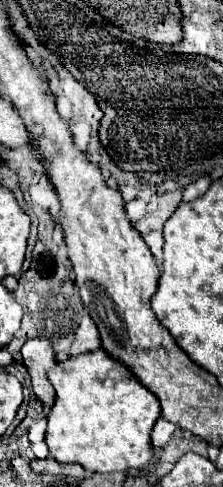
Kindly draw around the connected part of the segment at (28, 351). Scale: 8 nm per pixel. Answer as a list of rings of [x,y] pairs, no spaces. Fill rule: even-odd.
[[[47,338],[27,340],[21,348],[21,356],[31,376],[31,384],[37,400],[41,400],[45,408],[51,408],[55,402],[55,390],[47,378],[47,372],[55,366],[55,352],[51,348],[51,342]]]

